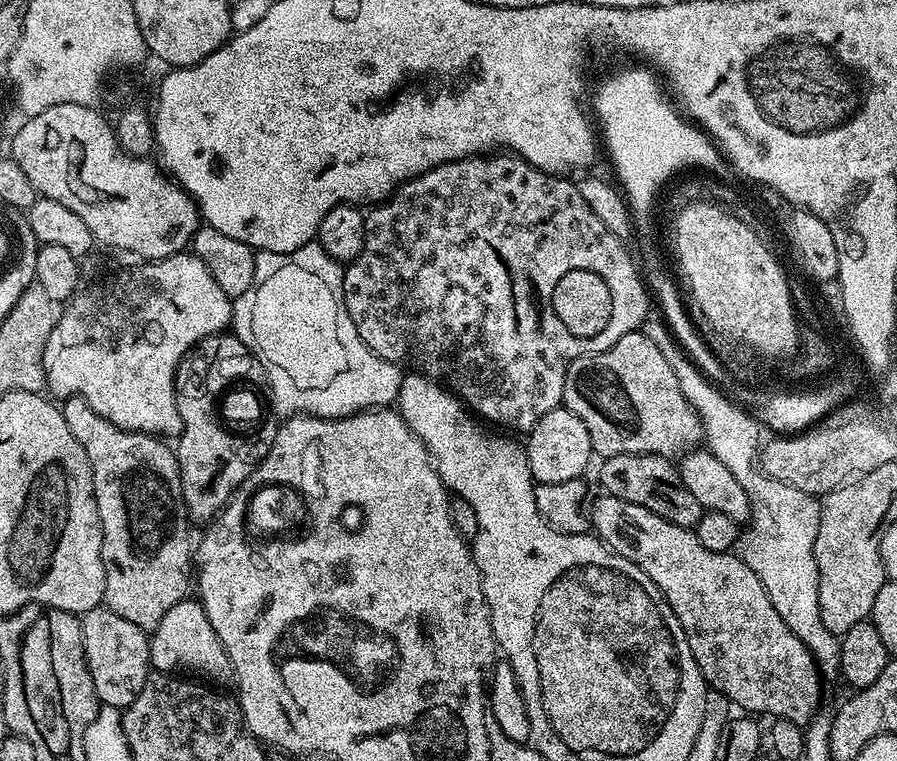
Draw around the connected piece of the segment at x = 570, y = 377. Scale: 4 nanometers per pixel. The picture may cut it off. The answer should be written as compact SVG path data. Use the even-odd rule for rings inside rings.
M640 330L618 338L618 342L606 350L572 361L564 369L562 404L582 418L590 434L593 453L600 458L614 454L654 454L676 458L685 450L695 449L699 445L696 443L705 439L700 415L682 394L682 386L678 386L670 362L666 362L662 350L658 350L654 341Z

